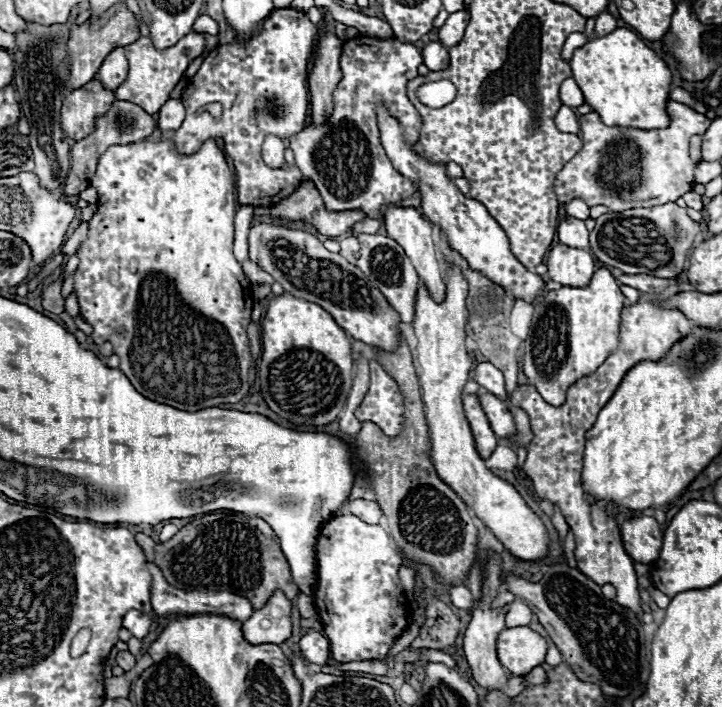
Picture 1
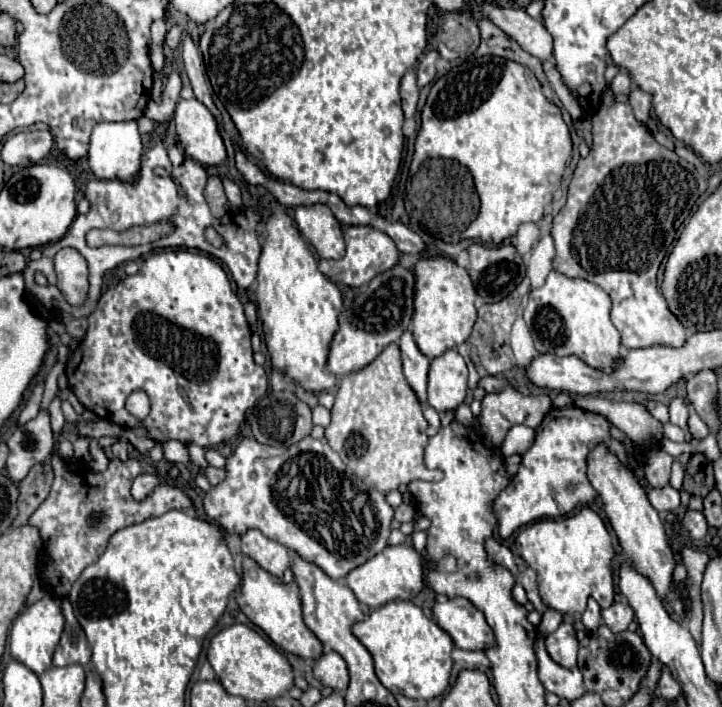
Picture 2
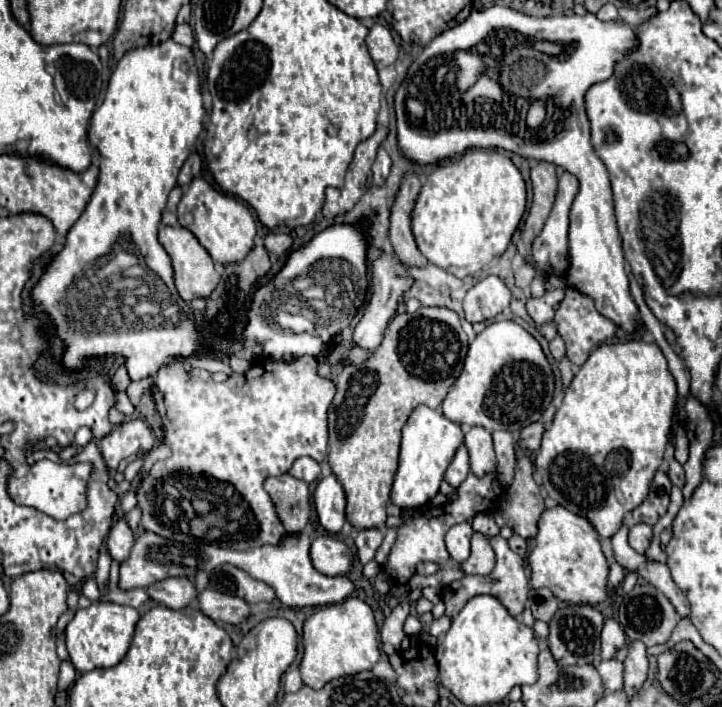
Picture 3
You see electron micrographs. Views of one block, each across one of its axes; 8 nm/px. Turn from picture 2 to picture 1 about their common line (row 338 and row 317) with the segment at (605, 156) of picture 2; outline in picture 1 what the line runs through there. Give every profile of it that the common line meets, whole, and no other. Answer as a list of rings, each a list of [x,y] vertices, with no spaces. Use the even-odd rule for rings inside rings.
[[[640,298],[634,306],[626,306],[622,310],[622,322],[618,334],[620,340],[616,352],[610,354],[598,366],[596,372],[582,378],[580,382],[574,382],[568,388],[566,404],[562,404],[560,408],[546,404],[540,392],[536,390],[536,386],[530,384],[524,384],[512,392],[514,406],[526,410],[534,432],[522,470],[532,478],[538,498],[546,498],[562,508],[562,514],[566,516],[566,522],[576,538],[578,570],[586,574],[590,580],[598,582],[598,586],[612,584],[616,588],[616,602],[628,608],[630,612],[634,612],[638,618],[642,614],[642,606],[640,606],[636,572],[634,572],[632,558],[626,554],[622,546],[622,536],[614,522],[614,516],[608,514],[602,504],[594,502],[594,498],[590,498],[582,490],[580,474],[582,474],[582,456],[584,456],[584,442],[586,442],[584,434],[592,428],[598,412],[612,398],[626,372],[644,360],[658,362],[666,358],[670,348],[690,334],[692,326],[694,324],[680,310],[664,310],[660,308],[660,300],[648,302],[646,298]]]

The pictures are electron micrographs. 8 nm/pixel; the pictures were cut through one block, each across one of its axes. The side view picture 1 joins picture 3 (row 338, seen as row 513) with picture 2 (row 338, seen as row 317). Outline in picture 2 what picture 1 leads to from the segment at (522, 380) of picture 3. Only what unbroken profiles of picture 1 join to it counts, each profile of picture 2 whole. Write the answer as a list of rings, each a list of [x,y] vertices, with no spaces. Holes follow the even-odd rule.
[[[424,254],[414,264],[414,316],[412,316],[412,334],[418,348],[428,356],[436,358],[438,354],[460,346],[468,340],[472,326],[476,322],[476,290],[466,268],[460,268],[448,256],[430,256]]]

